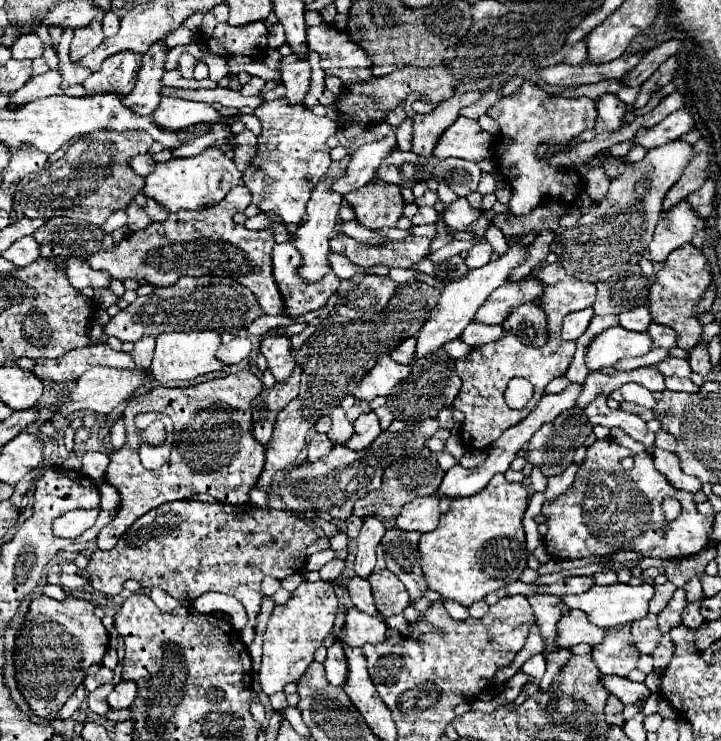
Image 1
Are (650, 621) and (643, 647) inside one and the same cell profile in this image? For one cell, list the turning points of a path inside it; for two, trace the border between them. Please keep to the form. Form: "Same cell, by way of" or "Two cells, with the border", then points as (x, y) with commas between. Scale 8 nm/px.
Same cell, by way of (643, 632)

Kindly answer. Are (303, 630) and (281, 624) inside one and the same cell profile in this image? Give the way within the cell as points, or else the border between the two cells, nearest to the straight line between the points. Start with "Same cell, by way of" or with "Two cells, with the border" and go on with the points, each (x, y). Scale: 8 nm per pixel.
Same cell, by way of (292, 625)

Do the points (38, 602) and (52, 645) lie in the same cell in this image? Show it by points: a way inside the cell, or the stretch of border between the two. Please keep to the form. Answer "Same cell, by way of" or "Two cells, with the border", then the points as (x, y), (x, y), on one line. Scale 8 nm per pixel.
Same cell, by way of (39, 632)

